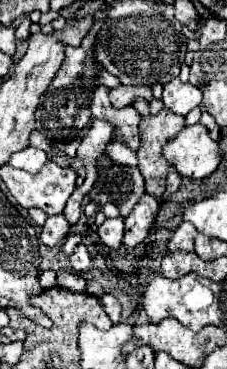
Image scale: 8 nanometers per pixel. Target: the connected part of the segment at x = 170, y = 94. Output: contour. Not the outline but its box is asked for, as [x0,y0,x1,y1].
[162,77,202,115]

